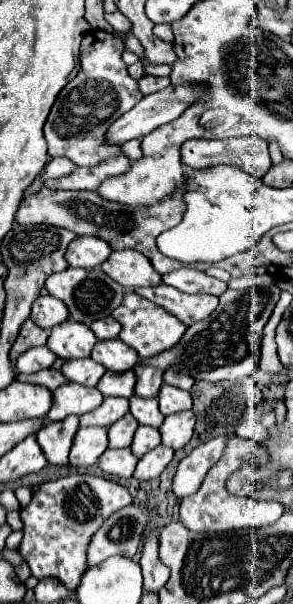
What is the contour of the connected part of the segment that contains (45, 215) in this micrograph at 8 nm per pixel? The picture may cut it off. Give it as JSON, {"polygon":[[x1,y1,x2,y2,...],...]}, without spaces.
{"polygon":[[182,182,172,196,166,196,164,200,160,200,160,204,152,204,150,208,132,208,128,204,108,202,100,198,98,192,70,192,70,190,66,192,66,190,42,188,36,196,30,196,20,204,16,212,16,220,20,224,52,224,52,226,68,228,76,232,78,236,84,236,84,234,98,236,106,240,114,250,124,250,124,248,140,250,160,274,166,274,166,272,186,266,186,264,180,264,178,260,162,256,160,250,156,248,158,234,182,222,182,216,186,212,184,188,186,188,186,182]]}

